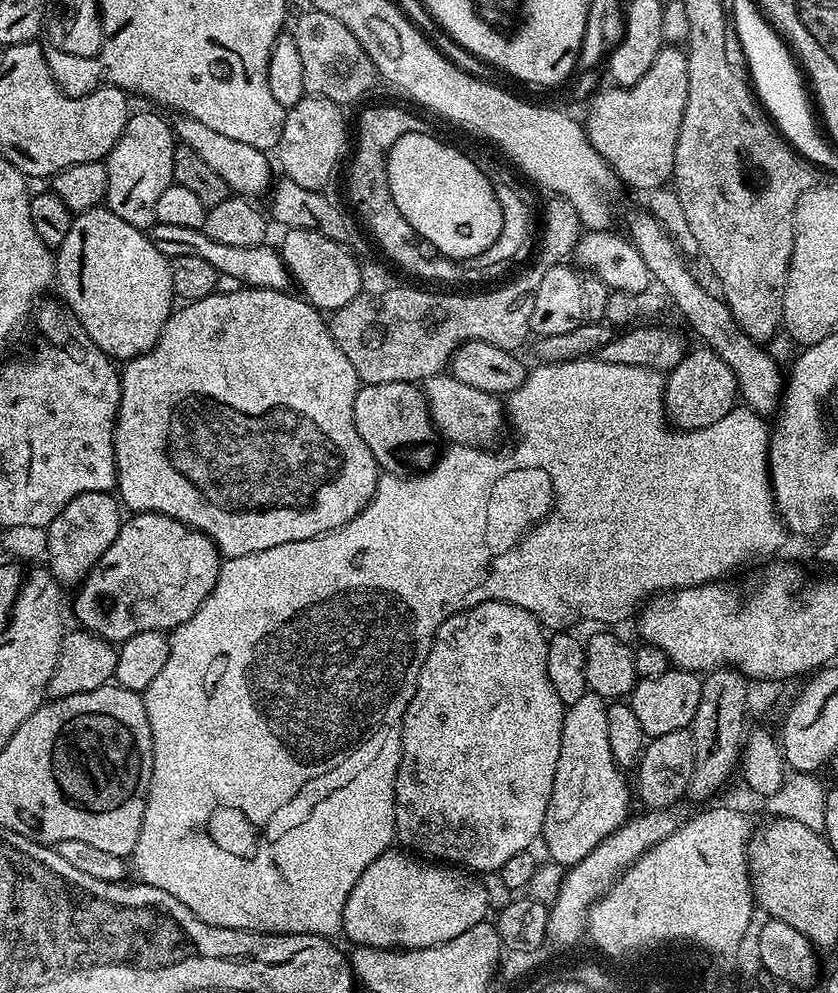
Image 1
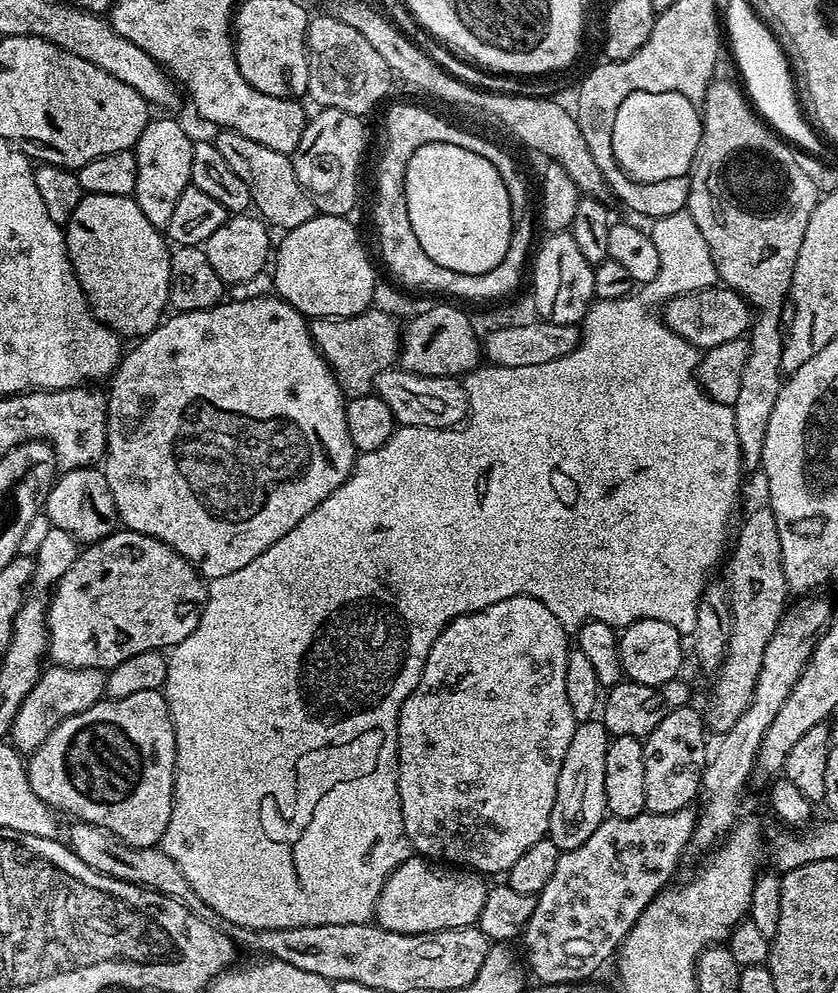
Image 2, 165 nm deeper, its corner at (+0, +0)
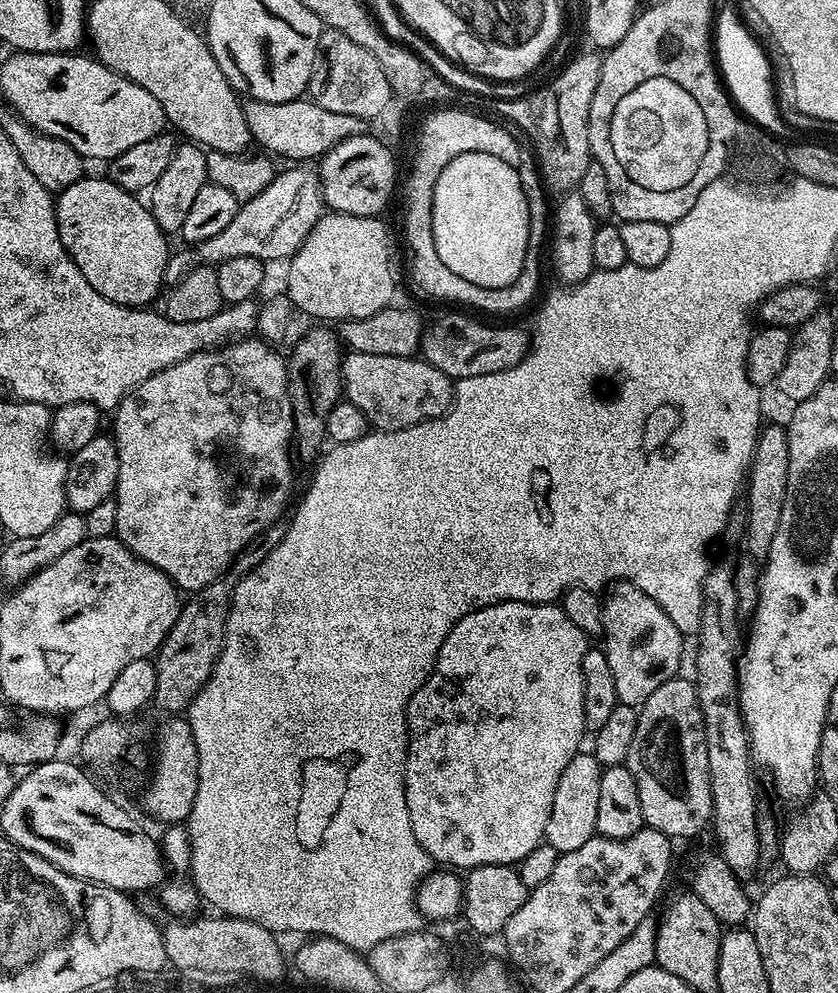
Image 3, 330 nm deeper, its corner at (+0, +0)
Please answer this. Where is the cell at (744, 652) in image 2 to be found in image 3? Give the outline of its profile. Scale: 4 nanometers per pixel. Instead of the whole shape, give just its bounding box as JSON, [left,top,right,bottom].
[746,424,790,562]

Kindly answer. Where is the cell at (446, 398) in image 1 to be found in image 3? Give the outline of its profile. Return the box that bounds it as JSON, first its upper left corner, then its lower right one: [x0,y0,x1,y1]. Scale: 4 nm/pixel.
[342,352,453,429]

